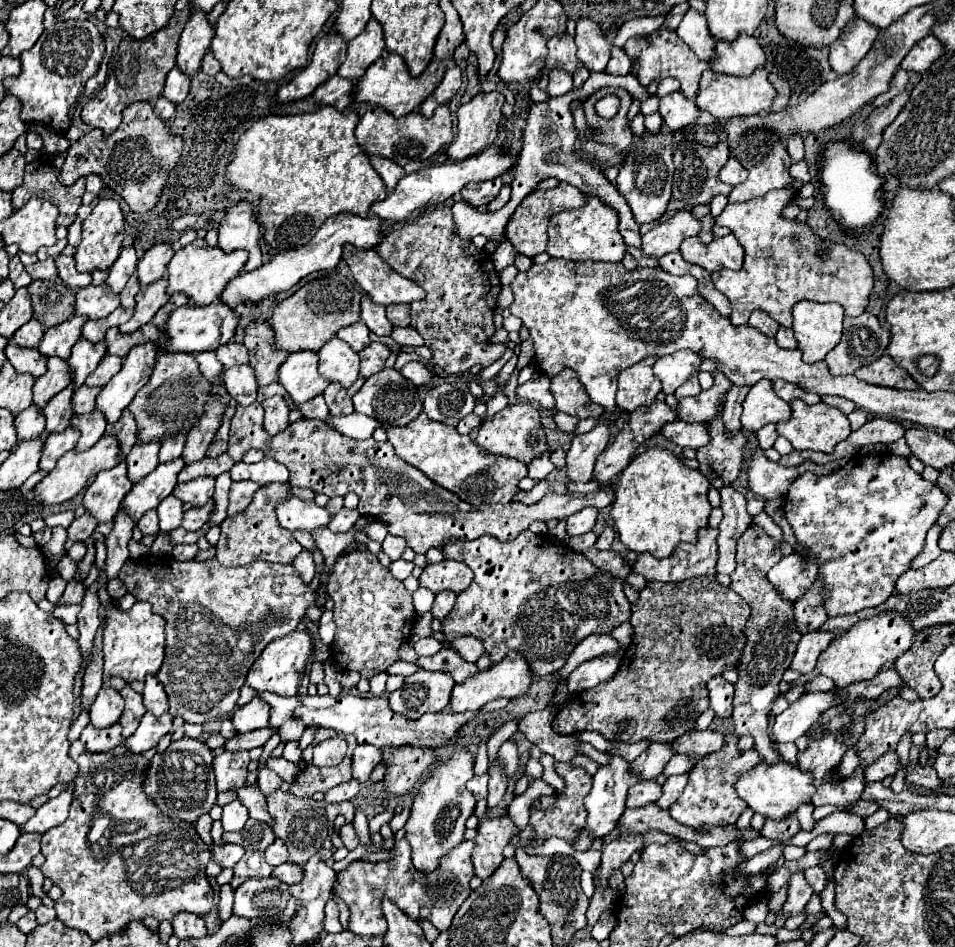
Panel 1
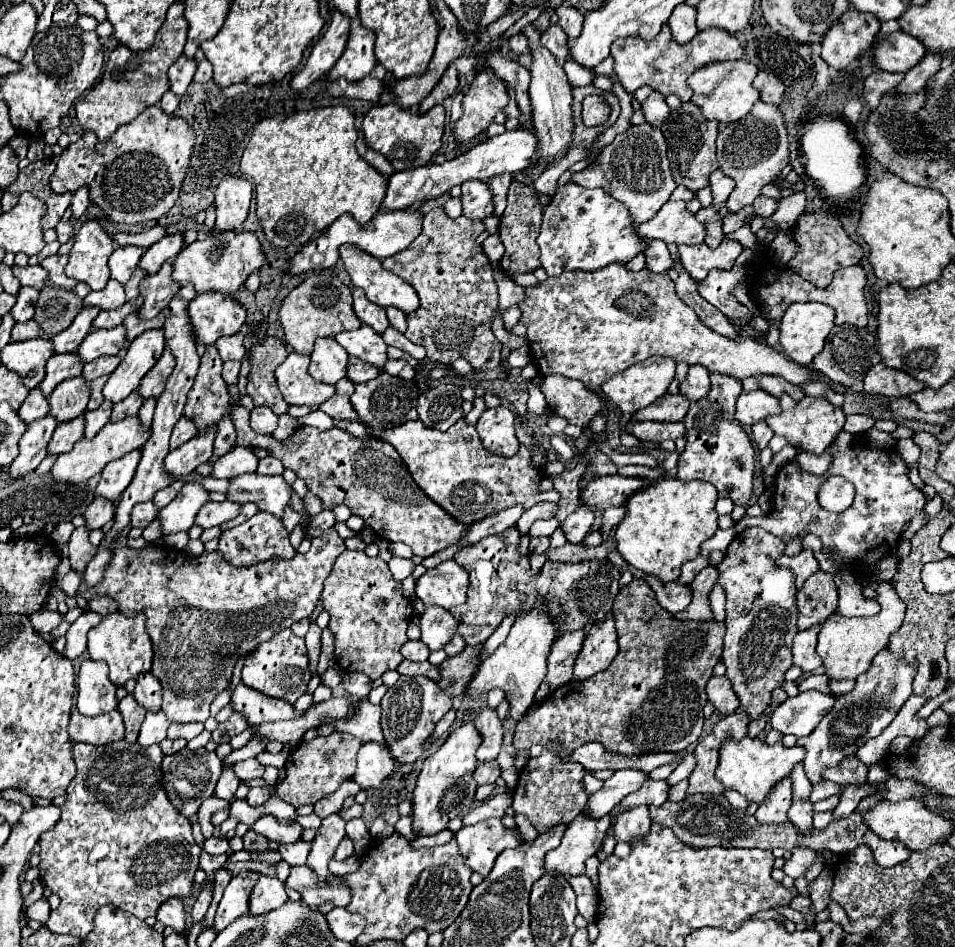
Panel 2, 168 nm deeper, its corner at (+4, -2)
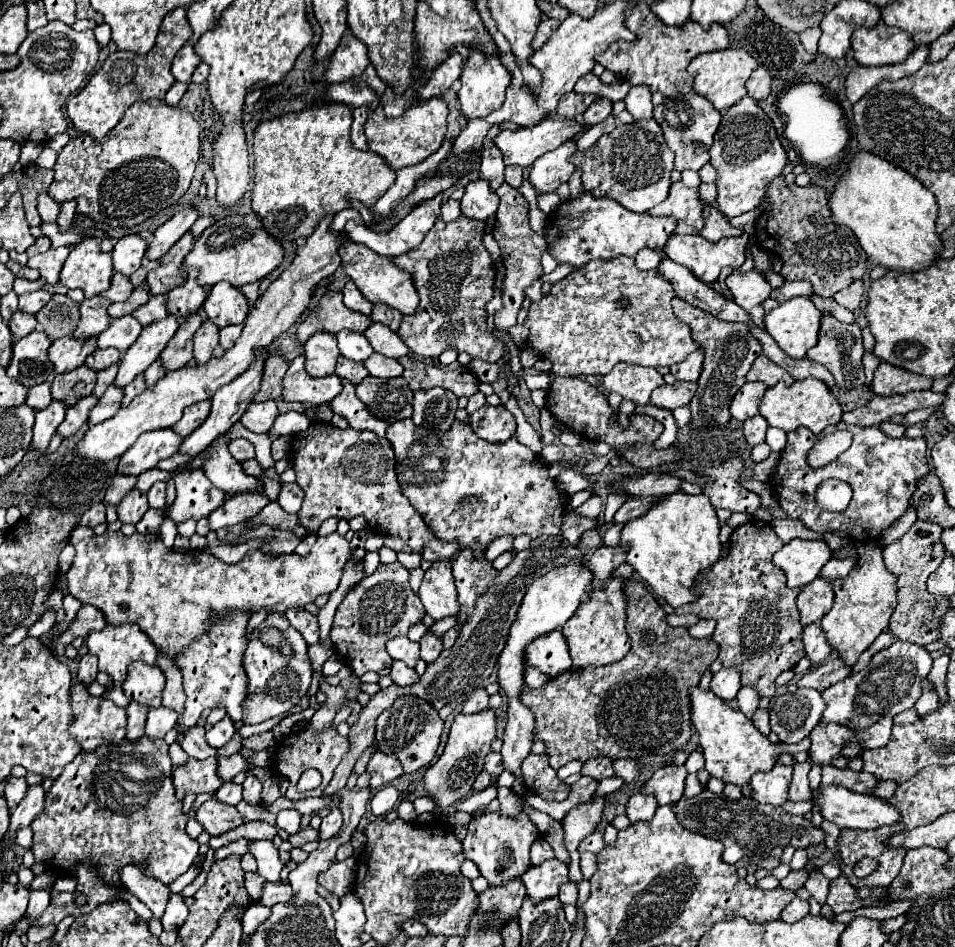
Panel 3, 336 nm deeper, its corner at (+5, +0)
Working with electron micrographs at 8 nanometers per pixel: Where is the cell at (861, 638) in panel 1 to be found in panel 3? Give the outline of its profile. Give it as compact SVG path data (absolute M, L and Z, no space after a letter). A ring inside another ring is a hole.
M855 542L858 553L857 564L853 570L839 580L839 584L831 584L835 592L835 604L829 614L821 618L821 628L827 634L833 650L839 652L839 658L853 666L859 656L873 644L873 640L887 628L889 618L895 610L895 590L897 578L887 572L881 558L881 548L874 542Z

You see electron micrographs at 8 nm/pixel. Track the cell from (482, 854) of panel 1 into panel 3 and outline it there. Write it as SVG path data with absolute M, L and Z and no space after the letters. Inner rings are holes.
M485 812L481 816L475 816L469 822L469 834L463 840L463 854L465 858L473 860L481 872L481 876L491 884L491 886L501 886L503 882L511 882L519 878L529 866L529 850L531 844L539 838L537 826L529 820L527 812L517 814L515 818L503 816L501 812Z

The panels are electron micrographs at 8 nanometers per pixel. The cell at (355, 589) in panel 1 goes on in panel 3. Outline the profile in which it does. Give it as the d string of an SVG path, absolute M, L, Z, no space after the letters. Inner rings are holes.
M399 562L381 564L371 576L353 586L339 604L331 626L331 640L335 652L351 662L351 670L357 676L363 676L365 672L377 672L379 676L385 676L393 664L393 658L385 650L387 640L407 634L407 630L421 622L423 616L423 604L409 586L409 572Z

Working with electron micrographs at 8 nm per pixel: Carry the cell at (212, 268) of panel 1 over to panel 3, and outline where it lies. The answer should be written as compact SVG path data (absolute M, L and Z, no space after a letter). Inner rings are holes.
M225 214L217 218L193 244L193 250L185 258L185 268L199 268L199 282L213 286L217 282L229 282L231 286L243 286L269 276L283 262L283 246L269 236L259 216L251 214Z

